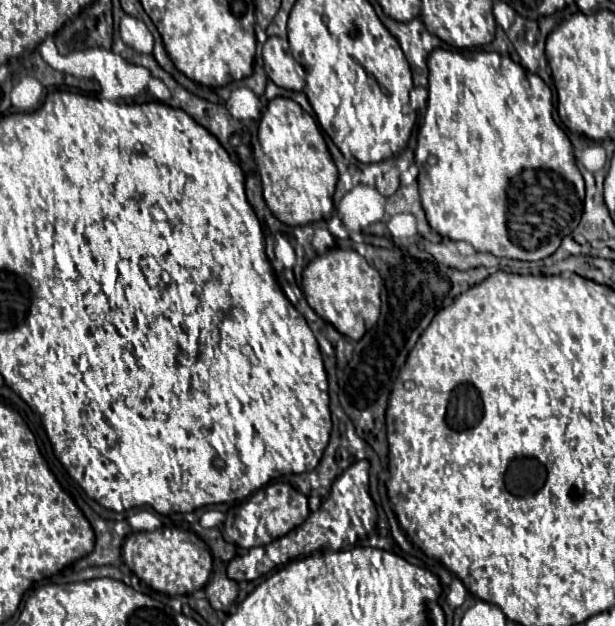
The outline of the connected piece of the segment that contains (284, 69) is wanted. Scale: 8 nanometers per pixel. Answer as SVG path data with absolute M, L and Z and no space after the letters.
M269 36L263 44L263 62L267 76L285 90L301 90L305 82L295 72L295 60L289 50L289 42L277 36Z

